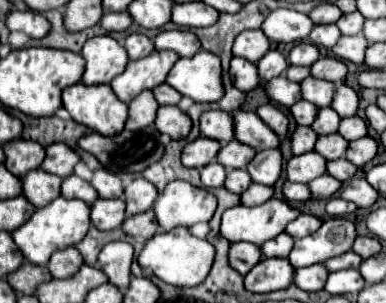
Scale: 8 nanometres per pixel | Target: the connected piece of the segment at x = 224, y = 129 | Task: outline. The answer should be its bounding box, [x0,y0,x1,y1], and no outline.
[201,110,235,144]

